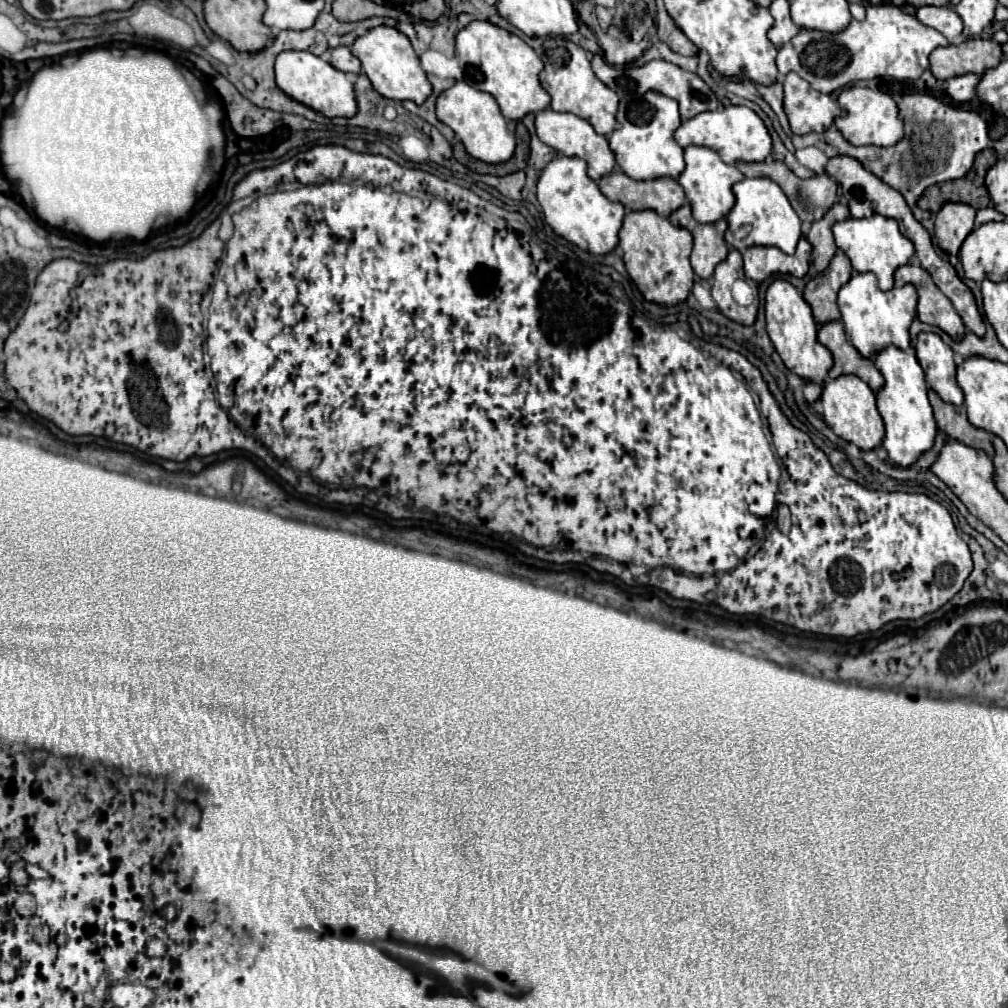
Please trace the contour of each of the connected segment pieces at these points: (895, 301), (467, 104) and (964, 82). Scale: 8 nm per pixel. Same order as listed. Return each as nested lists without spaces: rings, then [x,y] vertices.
[[[854,273],[838,293],[838,307],[842,313],[846,337],[864,357],[872,357],[876,351],[880,351],[880,347],[888,345],[896,345],[900,349],[910,347],[908,329],[916,317],[916,289],[912,285],[880,291],[872,273]]]
[[[458,81],[450,89],[446,89],[438,95],[436,115],[442,123],[452,127],[452,131],[460,137],[466,151],[474,159],[480,159],[486,163],[502,163],[512,157],[514,147],[516,147],[514,133],[508,129],[508,123],[502,117],[500,107],[492,95],[474,89],[464,81]]]
[[[968,73],[968,75],[960,75],[960,77],[952,77],[948,79],[948,95],[958,101],[958,103],[966,103],[970,99],[976,97],[976,85],[980,83],[980,75]]]

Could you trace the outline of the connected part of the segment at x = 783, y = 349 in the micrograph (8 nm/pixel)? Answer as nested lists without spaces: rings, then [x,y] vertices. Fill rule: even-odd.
[[[774,279],[766,291],[766,331],[792,373],[806,381],[824,383],[826,373],[832,367],[832,353],[816,339],[816,321],[810,305],[804,301],[802,293],[784,279]]]

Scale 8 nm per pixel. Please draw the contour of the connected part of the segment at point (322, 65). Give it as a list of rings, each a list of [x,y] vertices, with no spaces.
[[[282,51],[276,59],[276,83],[286,95],[312,107],[314,111],[326,117],[354,117],[356,115],[354,83],[350,81],[350,77],[308,51]]]

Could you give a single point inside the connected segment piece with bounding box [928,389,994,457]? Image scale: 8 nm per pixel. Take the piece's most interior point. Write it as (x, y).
(952, 420)

